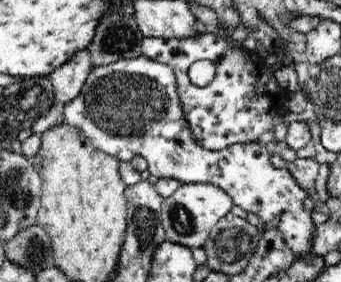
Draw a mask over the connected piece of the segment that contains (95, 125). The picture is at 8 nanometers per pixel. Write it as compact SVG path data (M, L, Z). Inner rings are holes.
M143 54L136 59L116 61L110 65L92 65L78 97L62 105L61 109L65 122L78 128L96 149L118 161L130 161L134 156L145 157L151 175L157 179L169 177L178 179L182 184L202 183L218 186L232 199L234 205L258 215L264 227L278 228L286 246L294 252L295 259L300 259L300 255L304 253L311 253L311 237L315 224L311 213L303 207L303 201L310 196L294 182L288 169L275 167L273 162L270 162L272 155L280 155L282 159L294 161L297 152L290 149L285 141L275 140L267 144L258 144L257 140L238 143L220 150L204 149L198 145L185 120L175 73L168 65L153 61Z

